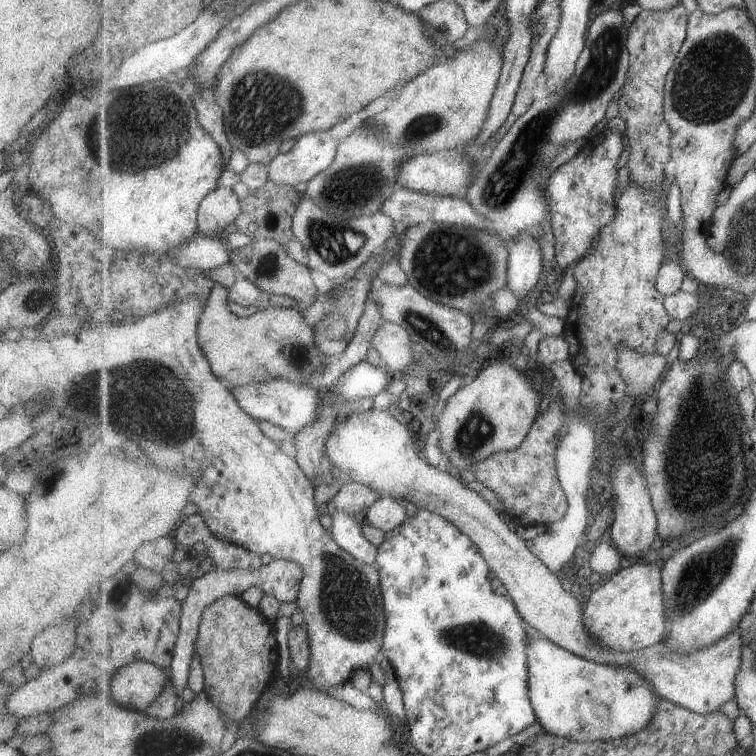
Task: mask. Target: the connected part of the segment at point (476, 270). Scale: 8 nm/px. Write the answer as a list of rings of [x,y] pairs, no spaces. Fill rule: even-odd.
[[[436,222],[419,223],[414,227],[405,227],[400,236],[398,261],[407,273],[411,283],[423,296],[461,309],[474,317],[493,314],[493,296],[497,290],[508,285],[510,258],[506,240],[495,231],[478,229],[469,225],[443,224]]]

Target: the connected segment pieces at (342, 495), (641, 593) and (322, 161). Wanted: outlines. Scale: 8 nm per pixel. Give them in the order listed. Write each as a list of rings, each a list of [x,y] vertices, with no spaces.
[[[345,482],[329,504],[337,509],[352,512],[355,516],[364,517],[368,508],[381,497],[375,489],[367,485]]]
[[[637,563],[618,569],[588,598],[584,623],[596,642],[616,651],[638,651],[661,643],[670,633],[667,626],[666,598],[663,592],[663,565]]]
[[[317,131],[302,136],[286,153],[279,153],[279,156],[268,164],[269,181],[293,185],[296,188],[304,187],[314,176],[331,166],[338,153],[338,145],[337,140],[327,131]]]

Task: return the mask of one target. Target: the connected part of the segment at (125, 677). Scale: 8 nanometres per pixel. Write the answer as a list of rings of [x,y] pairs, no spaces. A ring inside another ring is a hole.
[[[135,661],[131,666],[120,671],[119,678],[116,679],[116,686],[113,687],[112,697],[127,708],[141,710],[145,712],[148,706],[161,694],[162,690],[170,682],[170,677],[163,674],[163,667],[158,667],[155,663],[147,661]]]

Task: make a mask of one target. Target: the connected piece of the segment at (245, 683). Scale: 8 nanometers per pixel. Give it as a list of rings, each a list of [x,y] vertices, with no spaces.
[[[237,595],[219,597],[205,609],[200,622],[200,631],[196,640],[196,654],[204,668],[206,687],[203,692],[227,714],[228,720],[243,724],[255,710],[263,693],[279,680],[279,646],[275,637],[275,628],[260,610],[254,609],[244,598]]]

